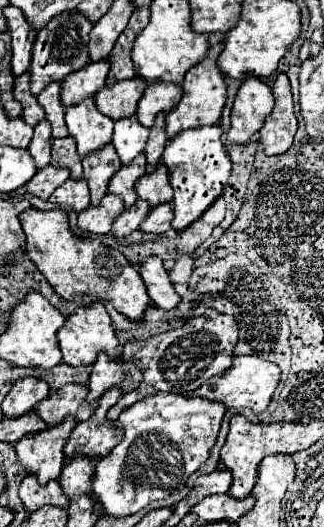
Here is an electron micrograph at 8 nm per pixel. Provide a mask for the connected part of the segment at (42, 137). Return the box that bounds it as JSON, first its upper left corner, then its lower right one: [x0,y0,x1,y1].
[28,119,52,169]

